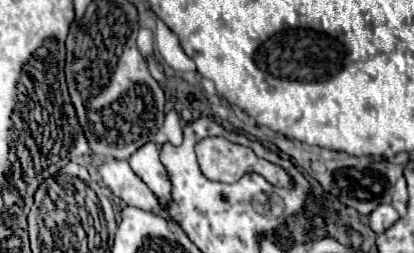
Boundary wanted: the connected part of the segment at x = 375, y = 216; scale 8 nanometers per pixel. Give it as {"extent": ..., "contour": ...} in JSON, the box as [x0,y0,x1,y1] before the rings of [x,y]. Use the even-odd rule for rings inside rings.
{"extent":[370,206,398,234],"contour":[[[378,206],[372,214],[370,214],[370,228],[376,232],[376,234],[382,234],[386,228],[390,228],[396,220],[398,220],[398,212],[392,208],[392,206]]]}

